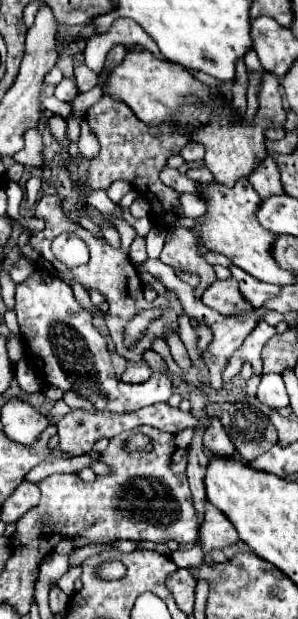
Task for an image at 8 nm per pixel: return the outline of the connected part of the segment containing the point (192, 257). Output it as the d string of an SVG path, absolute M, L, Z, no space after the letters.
M171 229L165 239L165 247L161 251L161 261L177 271L187 271L193 275L199 275L199 285L193 289L195 299L201 299L203 291L217 279L213 273L213 267L203 261L199 255L199 241L189 229Z

